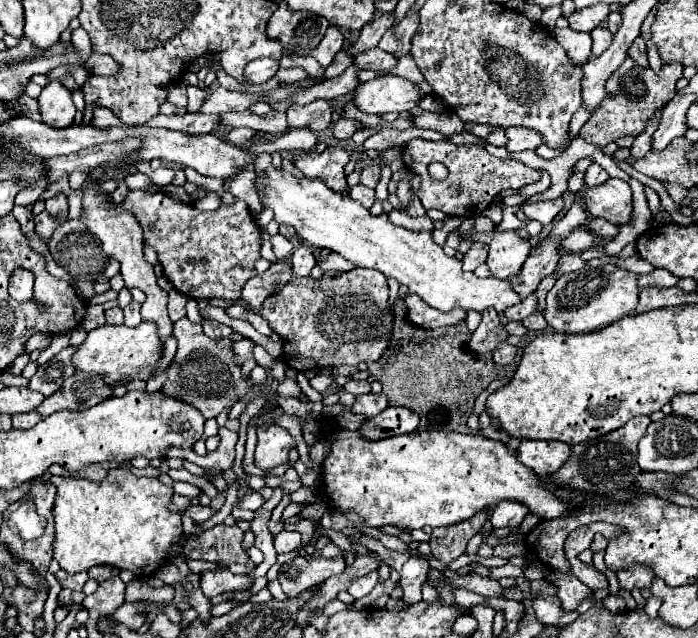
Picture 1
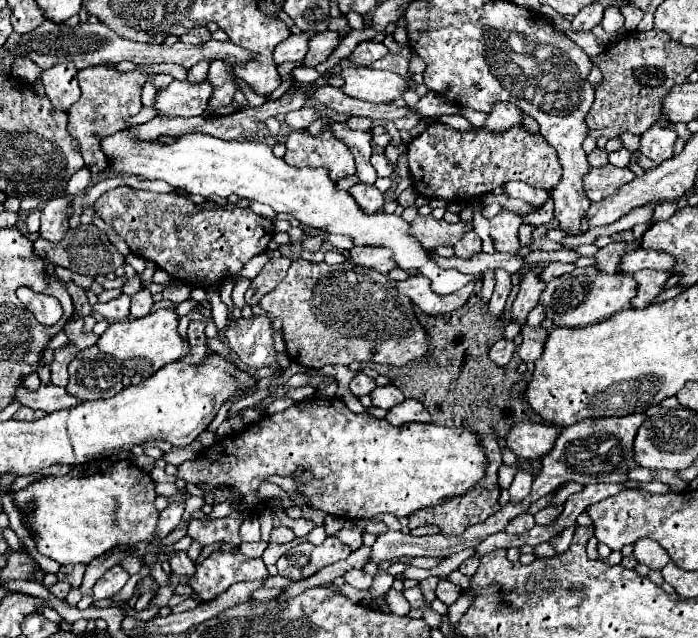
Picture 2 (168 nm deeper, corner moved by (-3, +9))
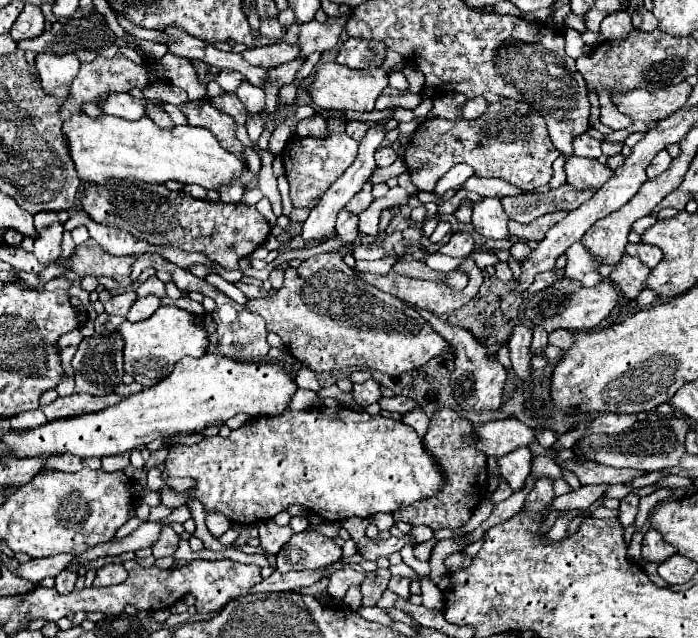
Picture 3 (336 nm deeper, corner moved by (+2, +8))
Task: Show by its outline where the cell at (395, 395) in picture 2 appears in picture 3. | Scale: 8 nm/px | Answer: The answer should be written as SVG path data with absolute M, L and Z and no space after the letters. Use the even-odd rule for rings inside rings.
M398 395L388 397L388 399L382 397L378 403L380 403L382 409L396 411L396 413L408 413L408 411L412 411L416 407L416 401L412 401L410 397L398 397Z

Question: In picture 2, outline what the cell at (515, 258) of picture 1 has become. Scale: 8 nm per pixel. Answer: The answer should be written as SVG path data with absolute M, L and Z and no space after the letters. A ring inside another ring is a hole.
M501 210L495 218L491 218L491 238L497 252L515 254L521 244L517 238L517 230L523 224L521 218L515 218L515 214Z

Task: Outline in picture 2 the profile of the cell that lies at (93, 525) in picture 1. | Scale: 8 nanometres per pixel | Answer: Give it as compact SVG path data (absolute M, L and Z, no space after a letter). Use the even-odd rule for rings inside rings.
M119 460L105 474L93 476L49 476L35 480L27 488L15 492L13 500L21 512L21 522L27 528L29 536L35 540L37 550L43 556L57 560L59 564L89 564L93 558L105 554L115 546L135 546L143 540L153 538L153 530L159 520L155 508L155 482L147 472L137 468L131 460Z

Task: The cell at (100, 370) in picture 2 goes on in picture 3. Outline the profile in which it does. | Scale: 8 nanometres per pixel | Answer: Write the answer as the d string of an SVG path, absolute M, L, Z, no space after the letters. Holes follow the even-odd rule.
M110 333L106 337L92 335L90 339L84 339L72 359L74 369L74 381L76 393L90 393L90 395L110 395L114 389L122 383L122 339L116 333Z

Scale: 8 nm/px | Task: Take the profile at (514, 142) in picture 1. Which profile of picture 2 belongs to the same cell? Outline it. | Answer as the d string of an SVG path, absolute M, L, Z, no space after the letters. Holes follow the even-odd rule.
M497 102L485 120L485 128L495 132L503 132L515 124L521 124L521 110L509 102Z

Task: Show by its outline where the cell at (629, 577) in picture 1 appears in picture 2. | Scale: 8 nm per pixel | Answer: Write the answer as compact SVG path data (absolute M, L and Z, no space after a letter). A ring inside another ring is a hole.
M641 538L639 542L635 542L633 554L641 564L647 564L651 570L661 570L671 560L667 550L663 550L663 546L657 544L653 538Z

